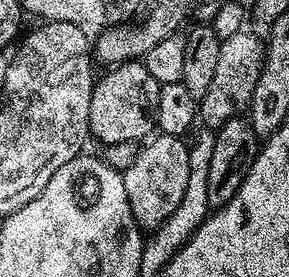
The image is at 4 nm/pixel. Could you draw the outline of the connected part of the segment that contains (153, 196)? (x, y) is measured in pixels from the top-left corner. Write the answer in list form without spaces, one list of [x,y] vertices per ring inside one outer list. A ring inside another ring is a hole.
[[[159,132],[139,148],[134,162],[122,173],[124,191],[128,191],[128,203],[139,229],[158,231],[165,226],[184,199],[189,174],[190,150],[181,136]]]

